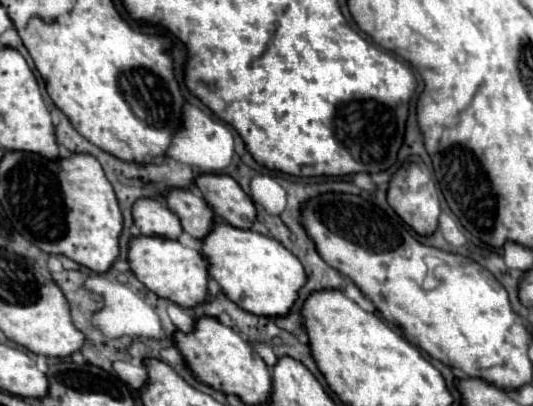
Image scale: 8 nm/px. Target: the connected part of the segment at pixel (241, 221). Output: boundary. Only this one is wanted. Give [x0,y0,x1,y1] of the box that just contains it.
[196,173,256,229]

